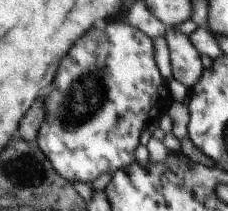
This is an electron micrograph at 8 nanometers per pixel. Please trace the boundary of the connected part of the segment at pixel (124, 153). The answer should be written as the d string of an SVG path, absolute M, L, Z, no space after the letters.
M110 22L106 30L96 28L74 44L70 54L60 62L56 88L46 102L48 112L37 140L40 148L47 153L60 176L71 182L86 182L90 185L100 176L113 174L136 162L136 148L140 146L144 128L160 120L164 114L168 115L175 101L160 72L154 39L132 24Z

